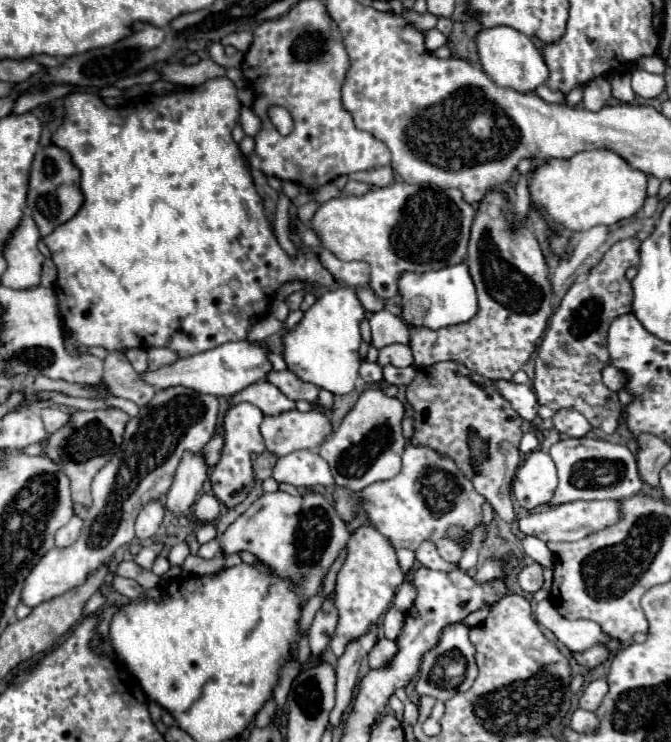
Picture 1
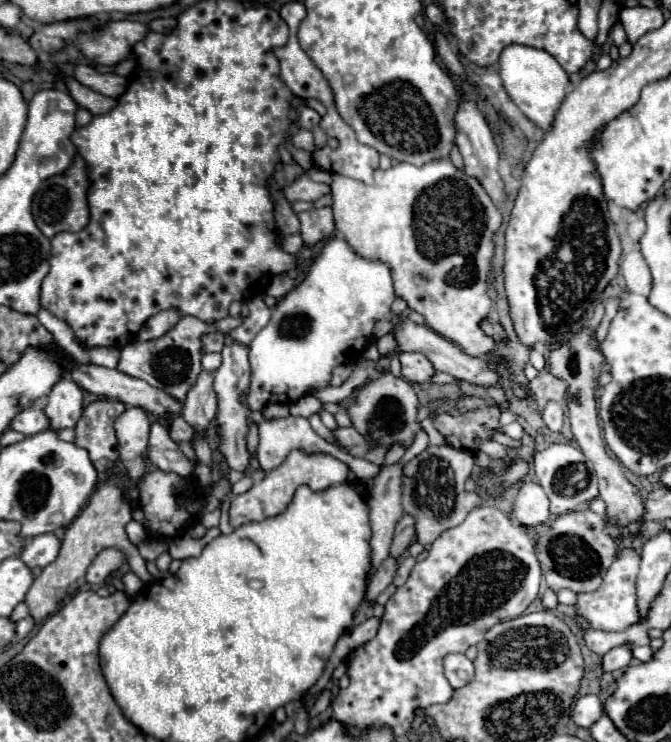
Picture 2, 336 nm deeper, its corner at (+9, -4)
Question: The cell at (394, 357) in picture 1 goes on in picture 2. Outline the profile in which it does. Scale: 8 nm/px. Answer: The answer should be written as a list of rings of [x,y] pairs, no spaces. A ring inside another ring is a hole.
[[[400,352],[398,360],[402,364],[402,378],[410,382],[428,382],[428,378],[434,374],[430,360],[418,352]]]

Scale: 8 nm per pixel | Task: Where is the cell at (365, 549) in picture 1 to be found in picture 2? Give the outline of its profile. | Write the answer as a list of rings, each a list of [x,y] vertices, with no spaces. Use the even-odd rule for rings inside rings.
[[[406,514],[396,524],[392,546],[390,546],[390,556],[392,558],[400,558],[412,542],[414,542],[414,518]]]

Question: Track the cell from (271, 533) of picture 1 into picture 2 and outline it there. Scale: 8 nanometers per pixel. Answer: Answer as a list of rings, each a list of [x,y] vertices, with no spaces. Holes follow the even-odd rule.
[[[298,450],[290,452],[288,458],[284,460],[282,466],[278,466],[276,470],[268,472],[264,480],[256,482],[246,494],[234,496],[230,502],[230,526],[238,528],[240,524],[248,524],[248,522],[260,522],[272,516],[278,516],[286,510],[286,506],[292,502],[292,496],[296,492],[298,486],[308,486],[314,492],[322,492],[330,486],[334,486],[334,482],[346,482],[348,478],[348,466],[332,456],[322,456],[322,454],[302,454]]]

